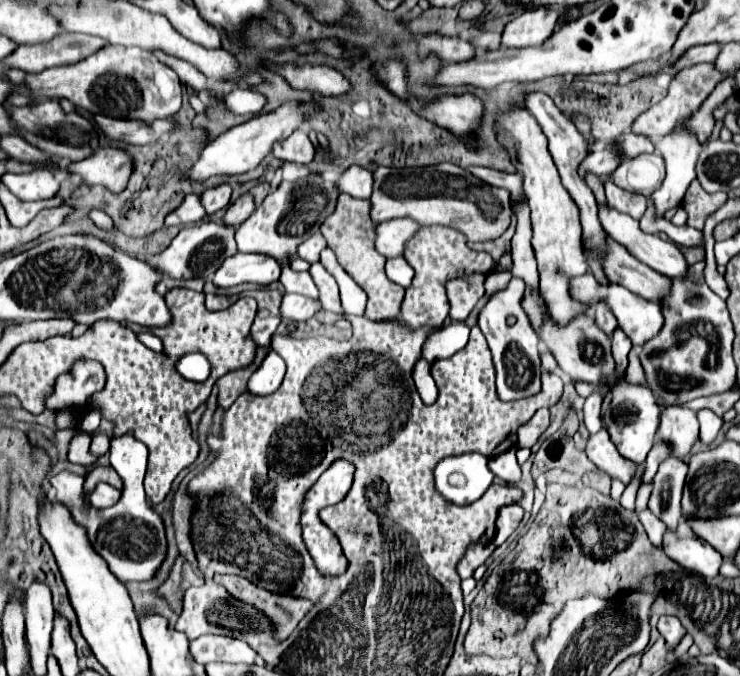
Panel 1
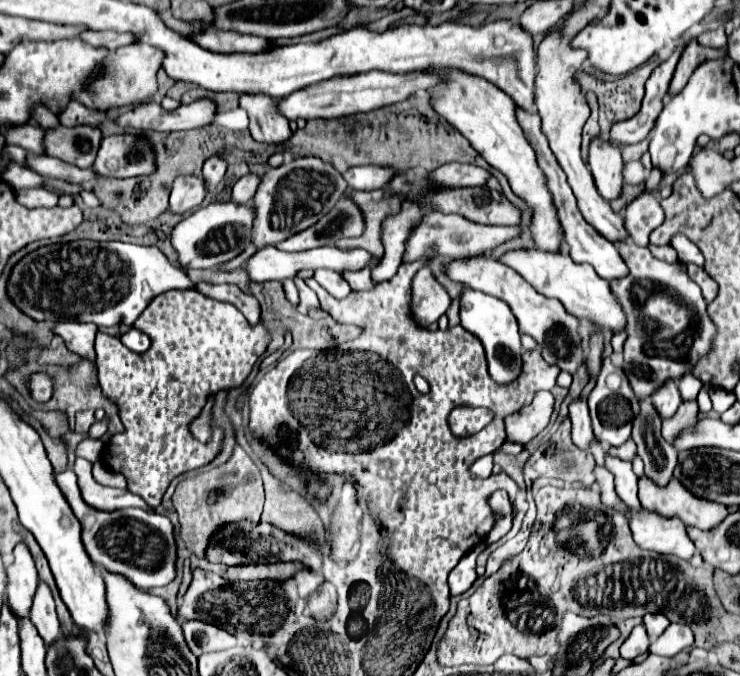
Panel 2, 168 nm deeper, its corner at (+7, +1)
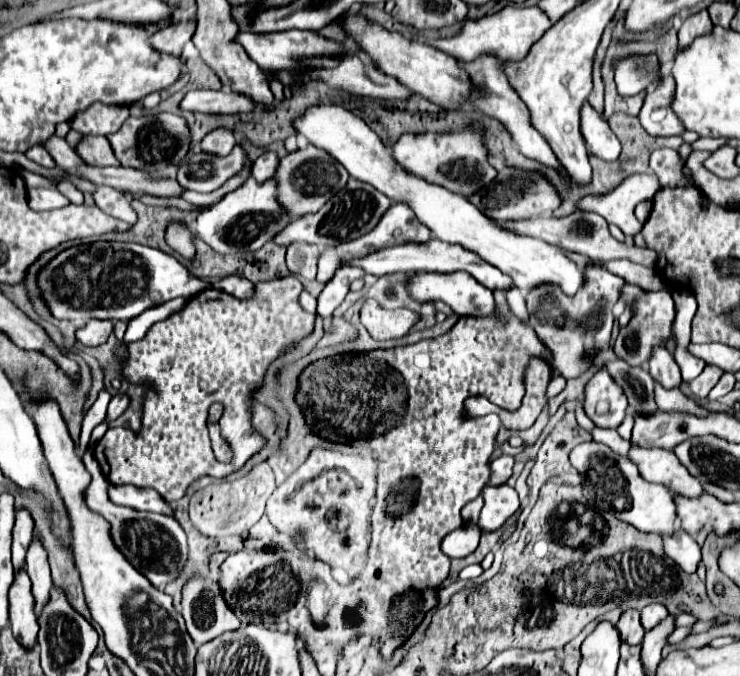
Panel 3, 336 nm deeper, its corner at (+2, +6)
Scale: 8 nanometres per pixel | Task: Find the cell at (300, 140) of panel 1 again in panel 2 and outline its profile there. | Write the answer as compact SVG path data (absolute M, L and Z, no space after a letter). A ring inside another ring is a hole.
M242 95L240 107L250 117L250 133L258 143L286 143L292 137L292 129L276 109L276 101L266 95Z

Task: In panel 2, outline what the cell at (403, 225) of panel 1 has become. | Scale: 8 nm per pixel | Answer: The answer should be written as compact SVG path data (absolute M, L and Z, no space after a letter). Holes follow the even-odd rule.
M424 213L420 223L416 223L416 227L412 227L410 235L408 235L408 247L402 255L402 261L410 263L422 255L428 255L432 251L436 251L438 255L452 255L452 257L472 257L472 255L490 255L492 249L508 239L512 239L514 235L518 235L518 227L492 227L492 225L478 225L472 223L468 219L464 219L462 215L446 215L446 213Z

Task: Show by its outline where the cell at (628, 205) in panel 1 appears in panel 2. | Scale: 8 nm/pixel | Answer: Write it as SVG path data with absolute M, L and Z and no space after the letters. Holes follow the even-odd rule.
M598 137L590 143L588 165L596 181L598 193L604 197L604 201L610 203L614 199L620 199L622 167L624 167L620 149Z

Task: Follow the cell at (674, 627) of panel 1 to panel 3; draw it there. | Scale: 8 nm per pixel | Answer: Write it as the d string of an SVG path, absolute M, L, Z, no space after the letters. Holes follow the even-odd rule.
M649 604L641 610L641 624L645 630L653 628L657 622L661 622L663 618L667 618L667 608L663 604Z

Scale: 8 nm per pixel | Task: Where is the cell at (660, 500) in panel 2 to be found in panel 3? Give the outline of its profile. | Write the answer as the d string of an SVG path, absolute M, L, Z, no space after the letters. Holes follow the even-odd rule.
M631 444L629 458L633 458L633 462L639 466L641 476L649 482L665 484L671 492L689 498L697 498L703 494L703 488L697 482L697 478L691 476L687 468L681 466L681 462L677 462L677 456L669 450L661 448L645 450L641 446Z

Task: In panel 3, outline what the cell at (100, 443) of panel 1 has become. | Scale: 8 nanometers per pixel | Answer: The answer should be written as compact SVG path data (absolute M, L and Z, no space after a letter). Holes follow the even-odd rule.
M117 394L117 396L113 396L111 402L109 402L107 420L113 422L115 418L119 418L127 406L129 406L129 396L127 396L127 394Z

